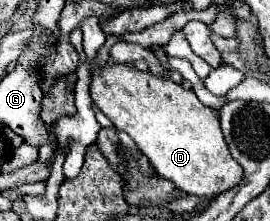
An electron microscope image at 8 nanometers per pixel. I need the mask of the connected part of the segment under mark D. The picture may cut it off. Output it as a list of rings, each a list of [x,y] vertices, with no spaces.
[[[107,61],[93,69],[89,91],[95,105],[137,143],[153,169],[177,189],[187,195],[215,197],[241,183],[243,167],[227,149],[217,113],[205,107],[189,87],[139,71],[131,63]]]

